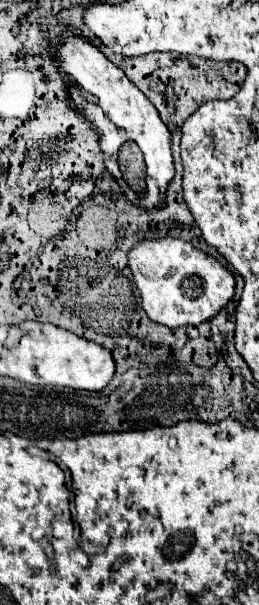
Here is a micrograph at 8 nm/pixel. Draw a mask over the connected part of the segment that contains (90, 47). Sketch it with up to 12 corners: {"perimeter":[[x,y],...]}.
{"perimeter":[[88,38],[54,48],[70,108],[96,132],[106,172],[130,198],[118,150],[146,162],[142,202],[166,204],[172,132],[152,102]]}

